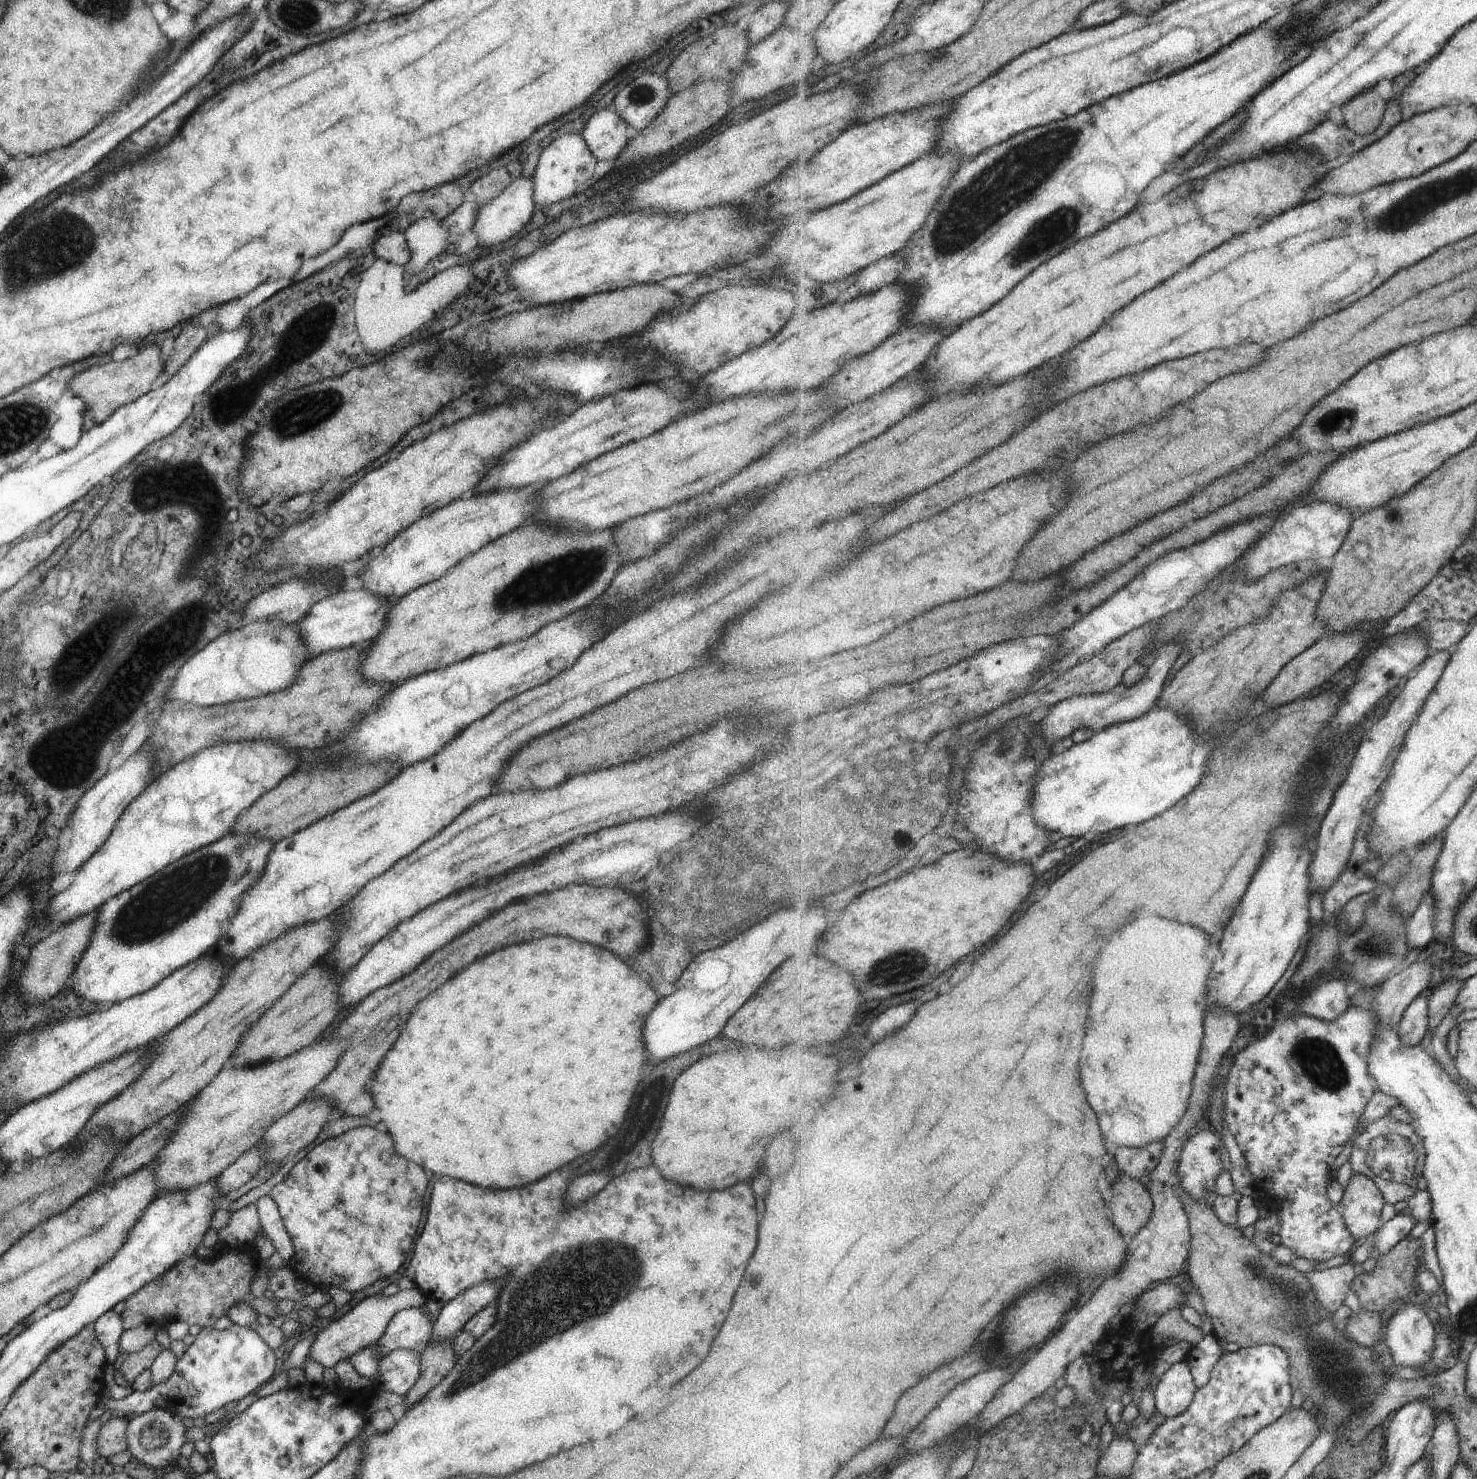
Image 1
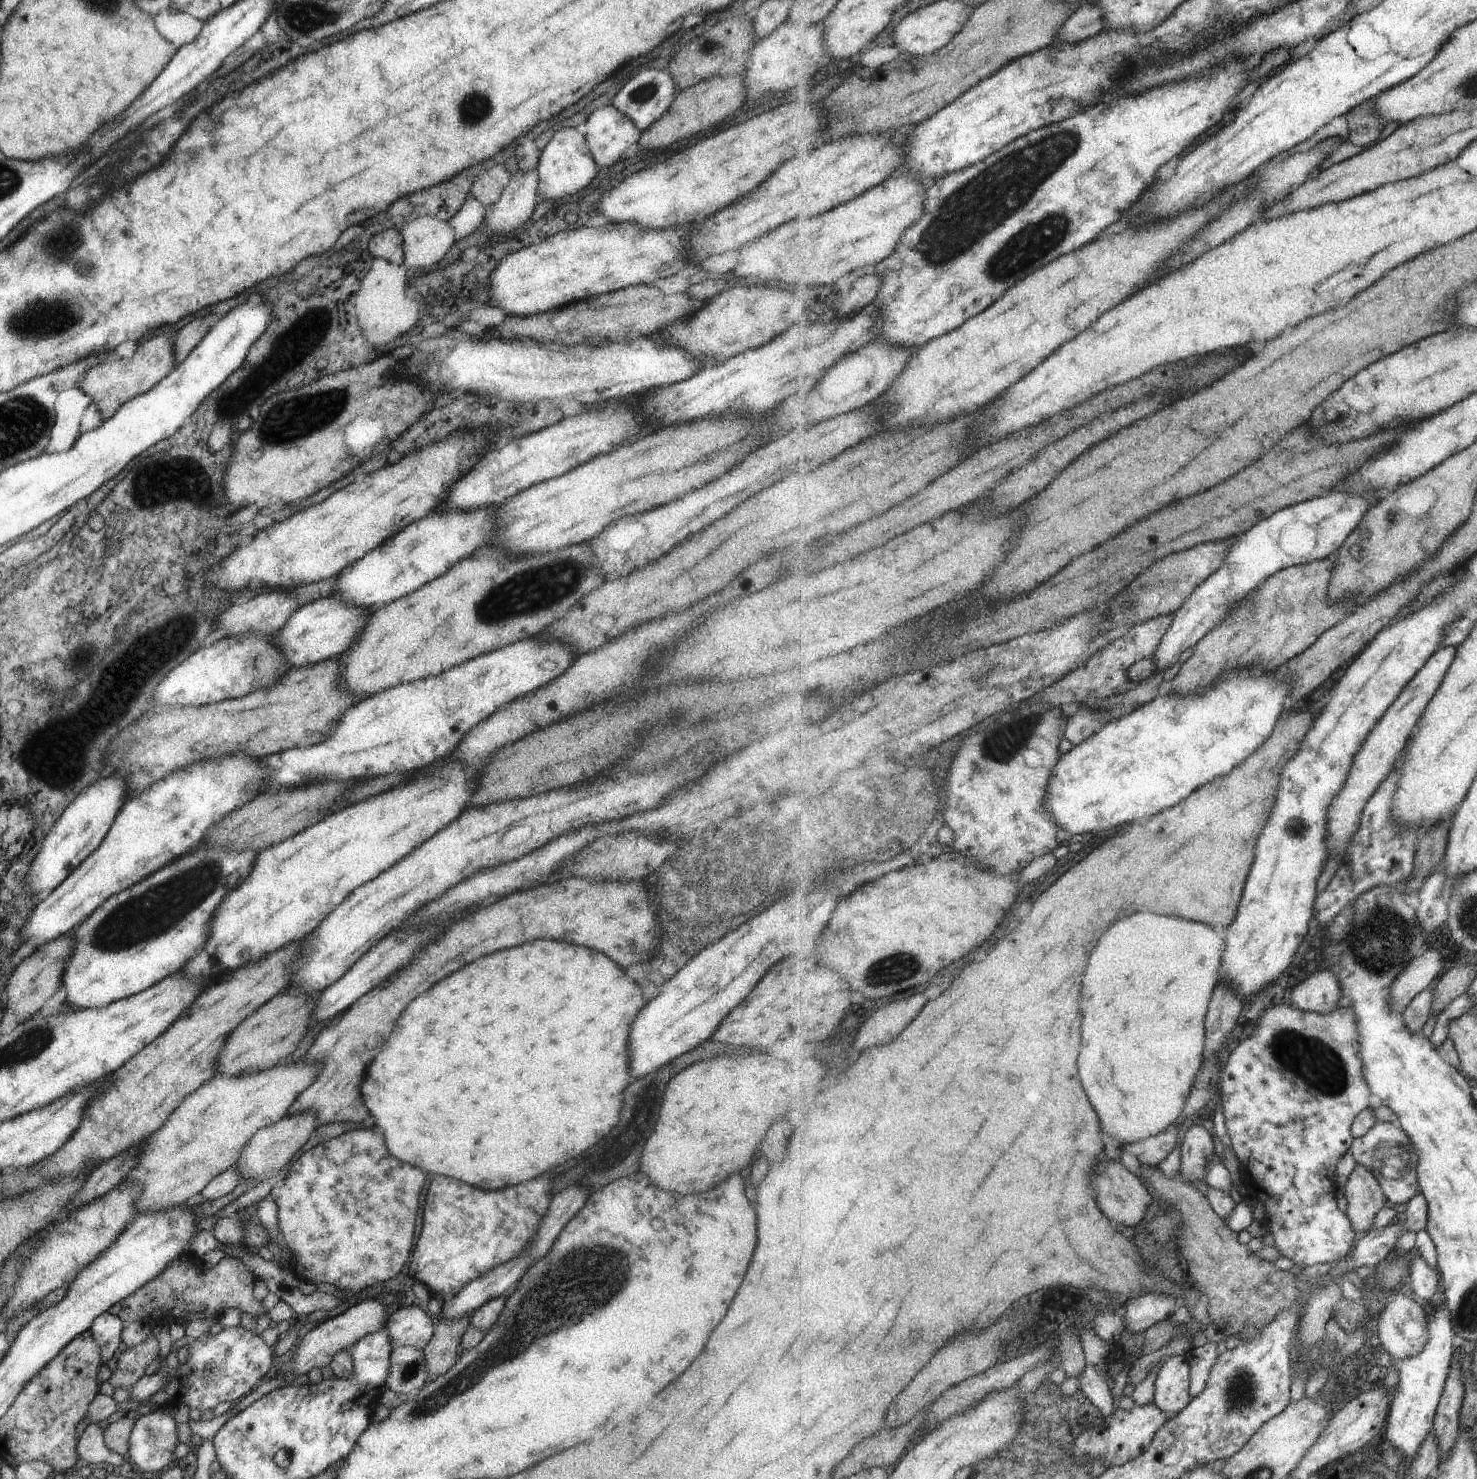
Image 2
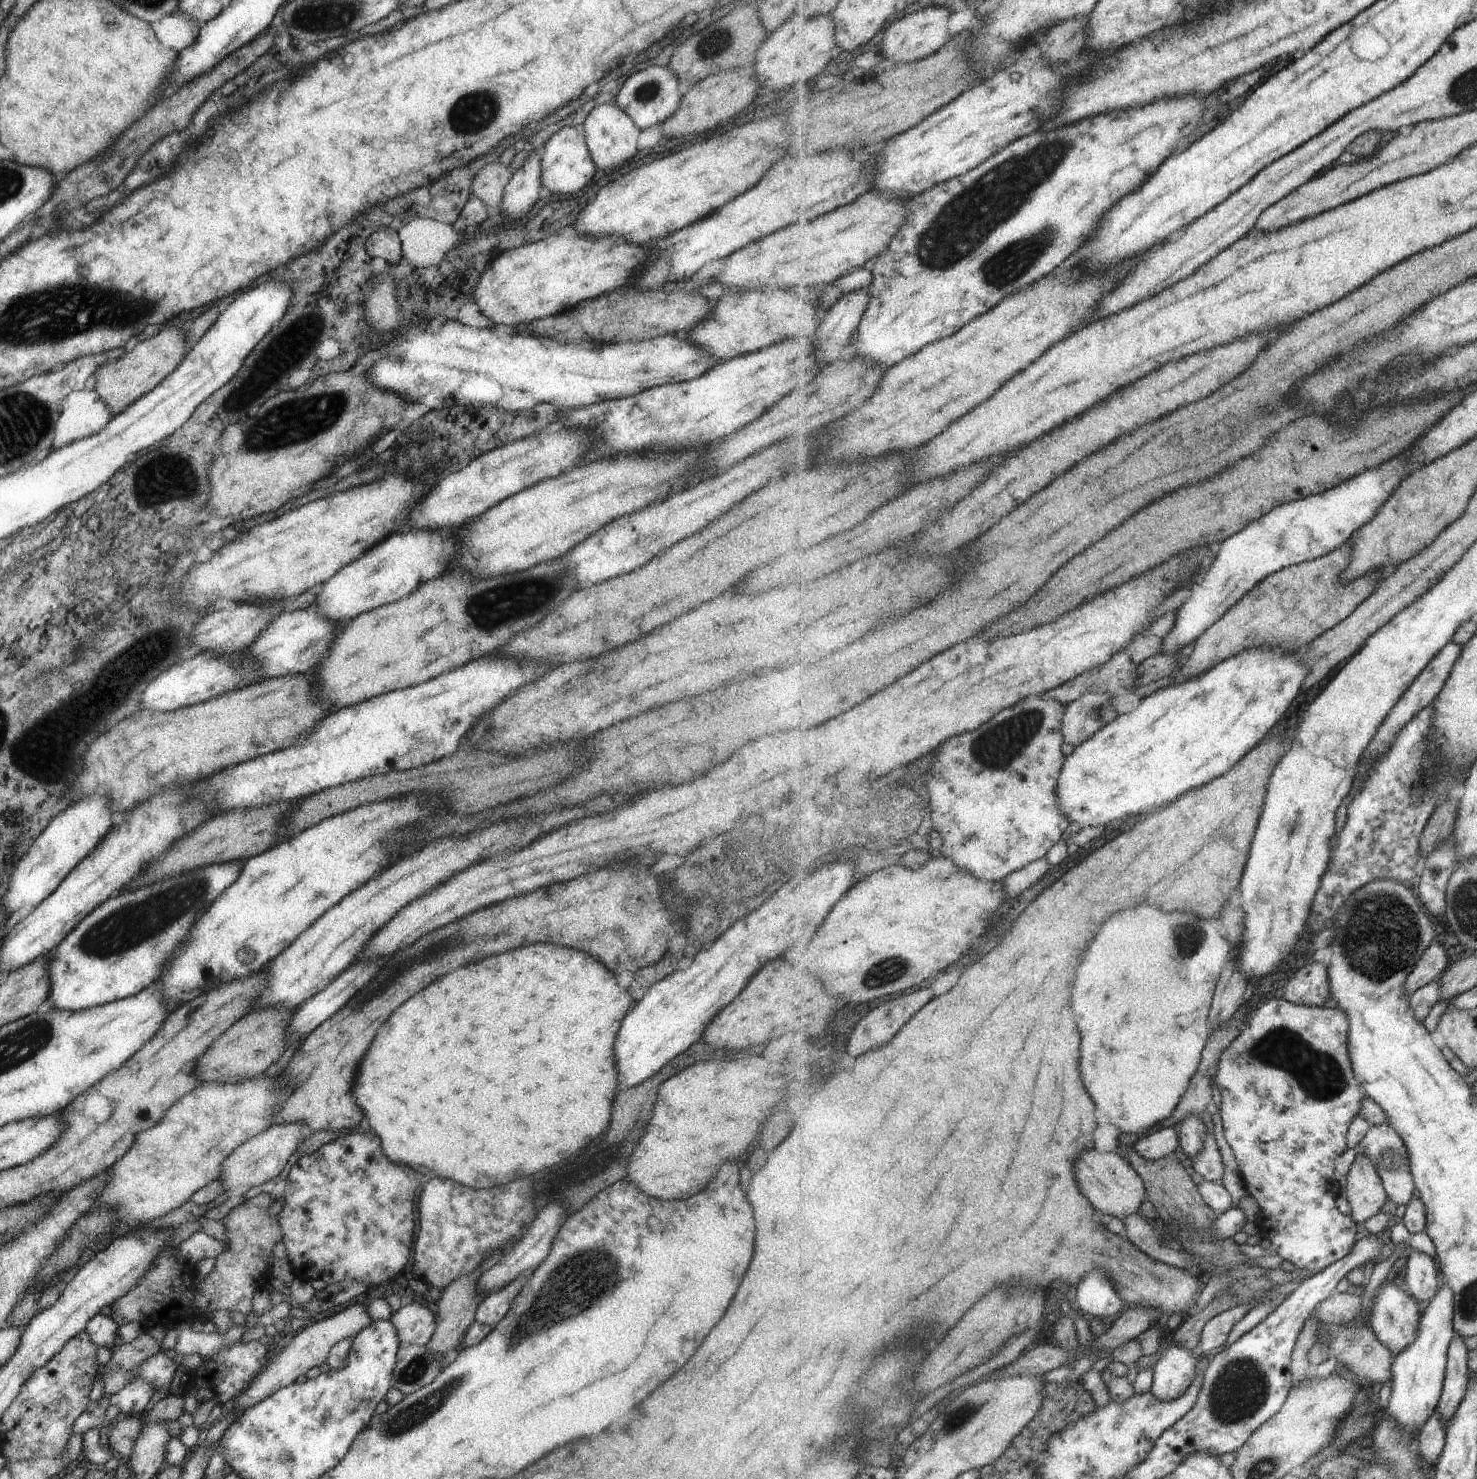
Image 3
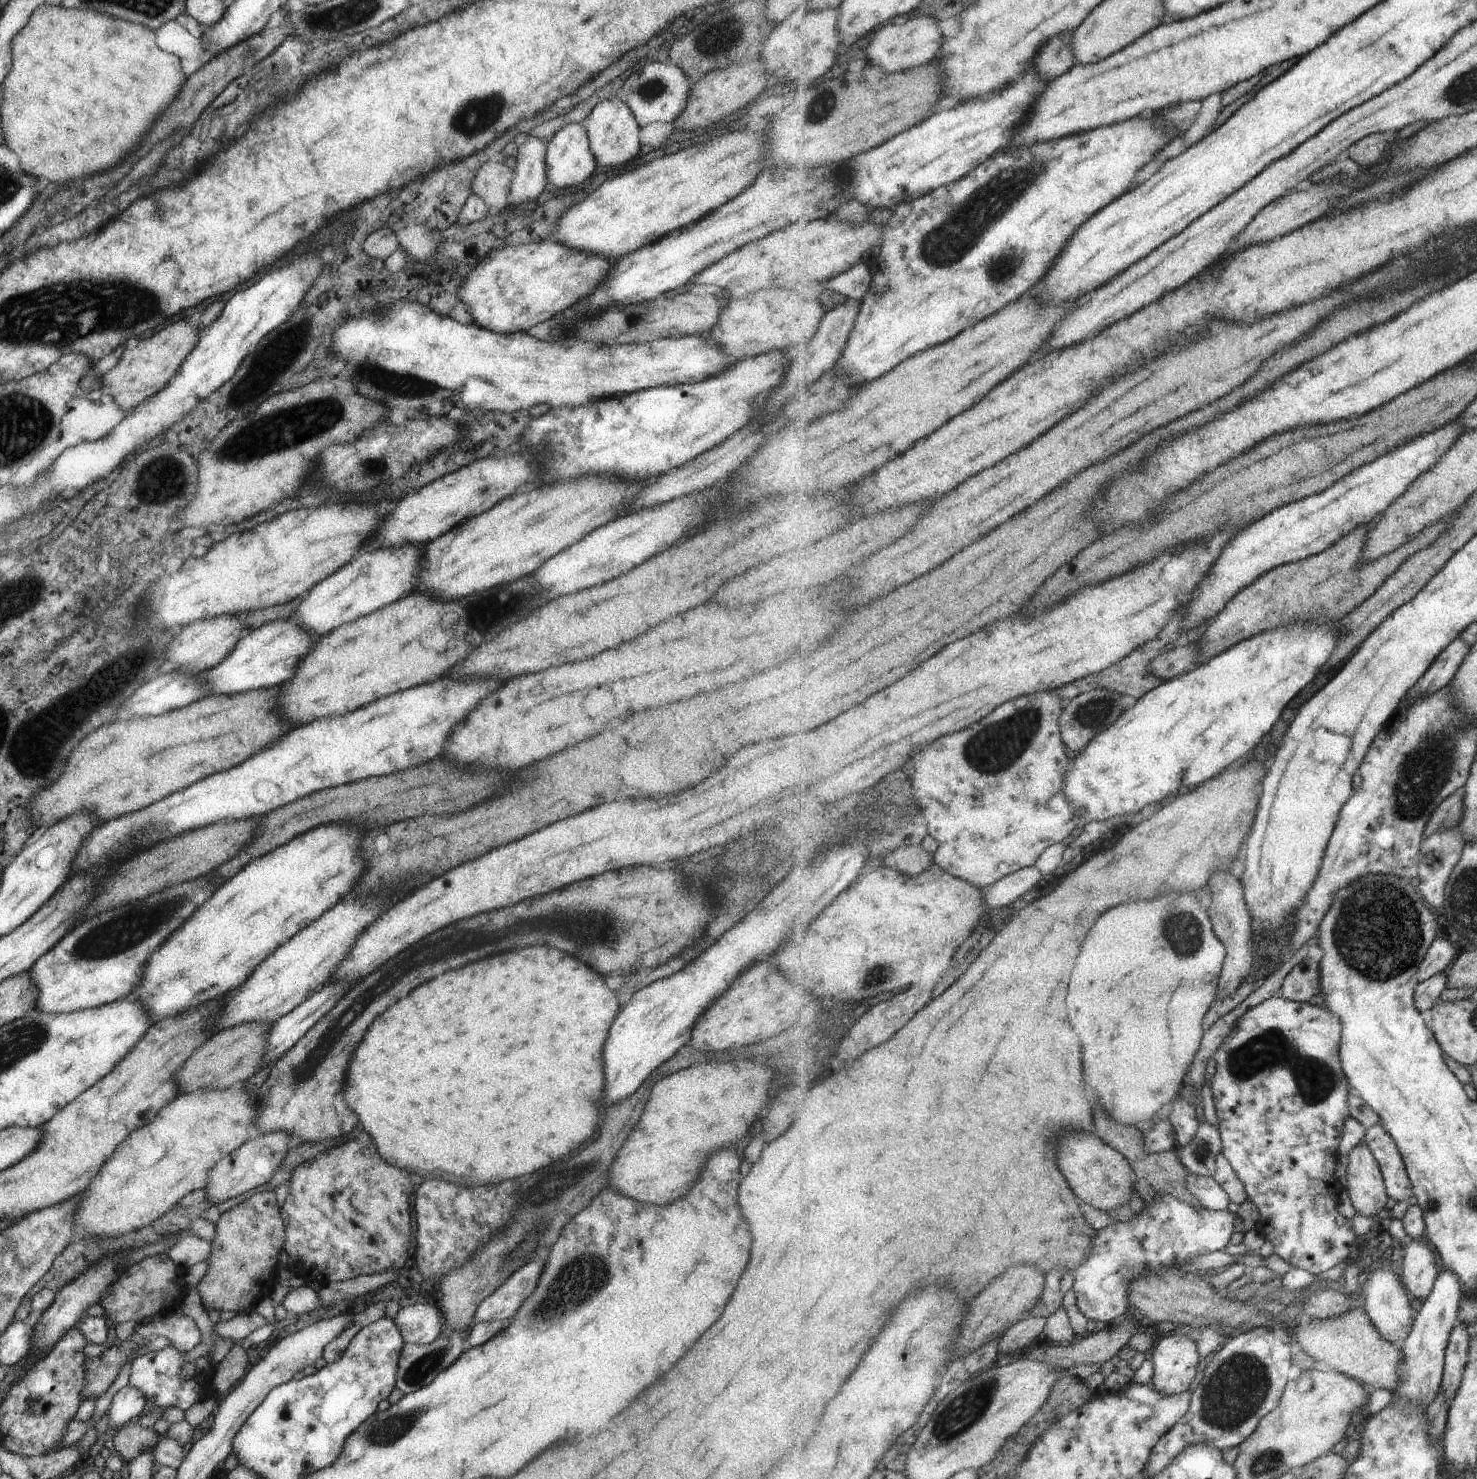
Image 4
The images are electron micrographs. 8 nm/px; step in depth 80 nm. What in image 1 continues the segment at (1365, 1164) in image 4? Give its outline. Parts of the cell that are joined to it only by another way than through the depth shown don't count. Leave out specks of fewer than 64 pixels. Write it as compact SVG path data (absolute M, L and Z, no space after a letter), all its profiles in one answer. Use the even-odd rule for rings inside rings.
M1352 1173L1341 1199L1343 1218L1350 1236L1356 1240L1367 1238L1385 1224L1382 1210L1386 1200L1382 1190L1372 1178L1361 1173Z

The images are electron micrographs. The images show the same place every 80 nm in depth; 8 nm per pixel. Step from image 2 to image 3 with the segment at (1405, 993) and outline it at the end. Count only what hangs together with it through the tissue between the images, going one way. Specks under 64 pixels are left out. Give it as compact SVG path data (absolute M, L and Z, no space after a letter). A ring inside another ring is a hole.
M1433 943L1430 948L1423 953L1415 966L1414 972L1407 977L1406 992L1411 995L1420 988L1427 986L1433 981L1439 980L1442 974L1448 969L1449 956L1441 944Z

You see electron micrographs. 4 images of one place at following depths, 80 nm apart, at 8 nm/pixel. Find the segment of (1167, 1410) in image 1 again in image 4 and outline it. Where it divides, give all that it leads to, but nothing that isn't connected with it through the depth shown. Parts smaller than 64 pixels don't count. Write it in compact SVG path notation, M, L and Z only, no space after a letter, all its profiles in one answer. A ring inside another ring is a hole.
M1177 1330L1174 1335L1157 1341L1151 1360L1155 1370L1152 1381L1155 1388L1164 1395L1178 1395L1187 1392L1191 1382L1195 1380L1195 1374L1199 1372L1197 1366L1201 1362L1201 1355L1196 1340Z

